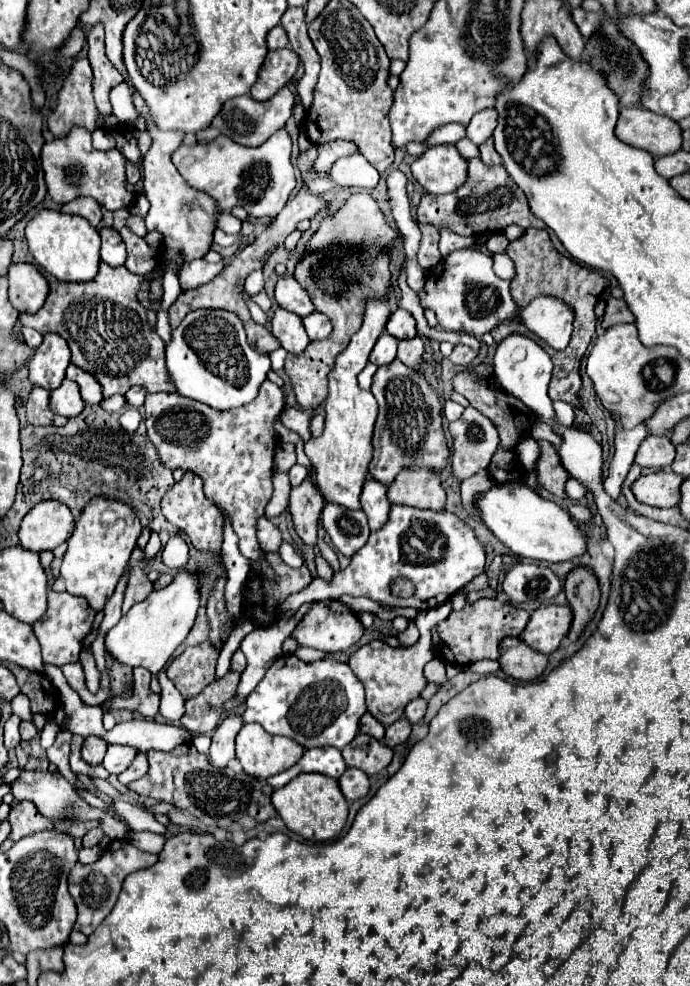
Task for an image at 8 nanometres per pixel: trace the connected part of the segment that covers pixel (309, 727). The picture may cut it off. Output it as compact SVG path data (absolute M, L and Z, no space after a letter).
M287 654L277 658L245 702L243 722L259 722L269 734L281 734L299 742L305 750L335 746L343 750L359 732L359 718L367 712L363 684L351 668L335 658L313 664Z

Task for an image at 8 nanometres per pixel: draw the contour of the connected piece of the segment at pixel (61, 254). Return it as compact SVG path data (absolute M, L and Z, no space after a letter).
M41 210L25 228L29 250L37 264L61 282L91 282L99 272L99 232L83 218Z

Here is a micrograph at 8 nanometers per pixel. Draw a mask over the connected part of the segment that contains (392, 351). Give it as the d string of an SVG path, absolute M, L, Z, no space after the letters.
M383 332L379 336L369 360L377 366L383 366L383 364L391 364L395 360L395 356L397 356L397 340L391 334Z

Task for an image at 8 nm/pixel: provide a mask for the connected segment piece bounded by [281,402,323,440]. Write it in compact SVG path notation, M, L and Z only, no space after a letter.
M321 402L321 406L319 406L319 408L315 408L315 410L285 408L285 410L281 412L281 422L283 422L287 428L295 430L303 440L309 440L309 438L311 438L309 422L311 422L311 418L313 418L313 416L317 416L317 414L323 414L323 402Z

